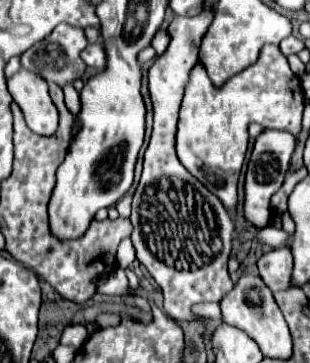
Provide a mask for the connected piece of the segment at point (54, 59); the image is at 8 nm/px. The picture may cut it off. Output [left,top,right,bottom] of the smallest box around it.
[20,24,88,88]

